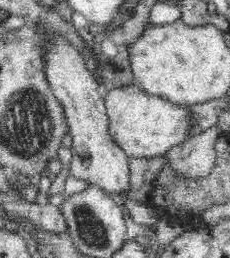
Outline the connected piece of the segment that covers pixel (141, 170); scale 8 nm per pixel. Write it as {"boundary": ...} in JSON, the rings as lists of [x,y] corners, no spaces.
{"boundary":[[[165,155],[130,158],[128,168],[130,187],[126,196],[141,203],[146,202],[151,190],[152,180],[165,164]]]}

